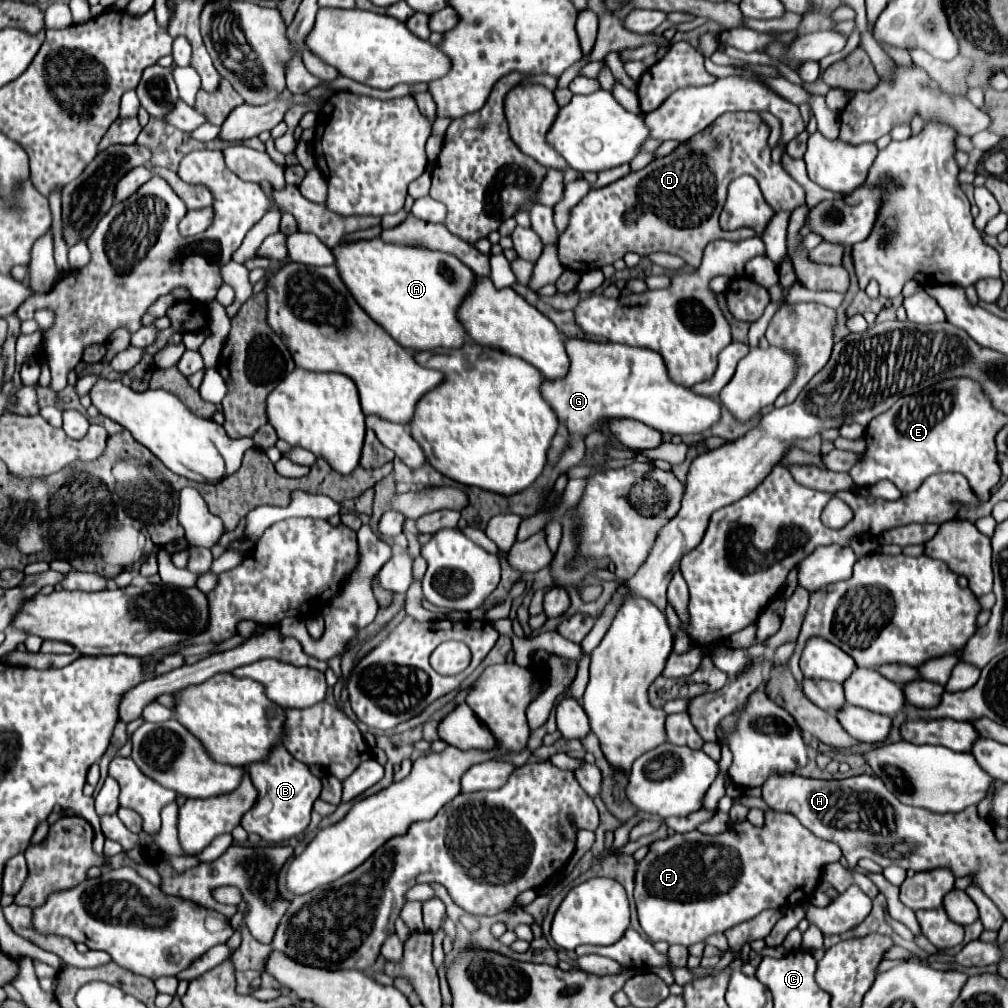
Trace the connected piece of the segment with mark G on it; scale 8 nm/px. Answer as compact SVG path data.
M566 337L564 349L570 359L568 373L556 381L544 379L540 385L542 397L552 405L554 413L566 421L566 429L570 433L570 449L552 469L550 483L556 481L562 471L576 467L584 459L584 435L600 429L602 421L610 417L636 419L660 433L672 435L702 433L720 419L718 403L668 379L664 359L656 351L578 337Z

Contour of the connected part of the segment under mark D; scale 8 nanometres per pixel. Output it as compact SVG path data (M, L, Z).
M724 113L700 135L694 135L666 157L654 159L642 171L626 175L612 185L590 189L588 195L570 209L568 227L560 235L560 263L566 269L584 273L612 265L628 251L648 255L664 251L682 257L690 267L698 267L704 247L714 239L748 239L754 231L722 231L718 215L726 201L732 179L752 175L768 205L778 211L792 211L804 203L804 189L770 159L770 127L758 113Z

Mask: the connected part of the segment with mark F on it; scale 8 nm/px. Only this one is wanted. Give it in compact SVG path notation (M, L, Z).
M766 811L762 827L754 827L750 821L734 821L718 835L706 835L696 829L688 833L674 833L666 839L656 839L646 857L638 863L634 889L638 919L650 941L666 941L670 945L678 943L688 947L714 933L724 933L726 929L756 917L764 909L780 909L786 903L798 905L804 899L806 883L806 901L812 901L818 881L822 879L822 869L828 863L836 863L840 857L842 853L838 845L812 837L812 833L808 833L796 817L780 811Z

